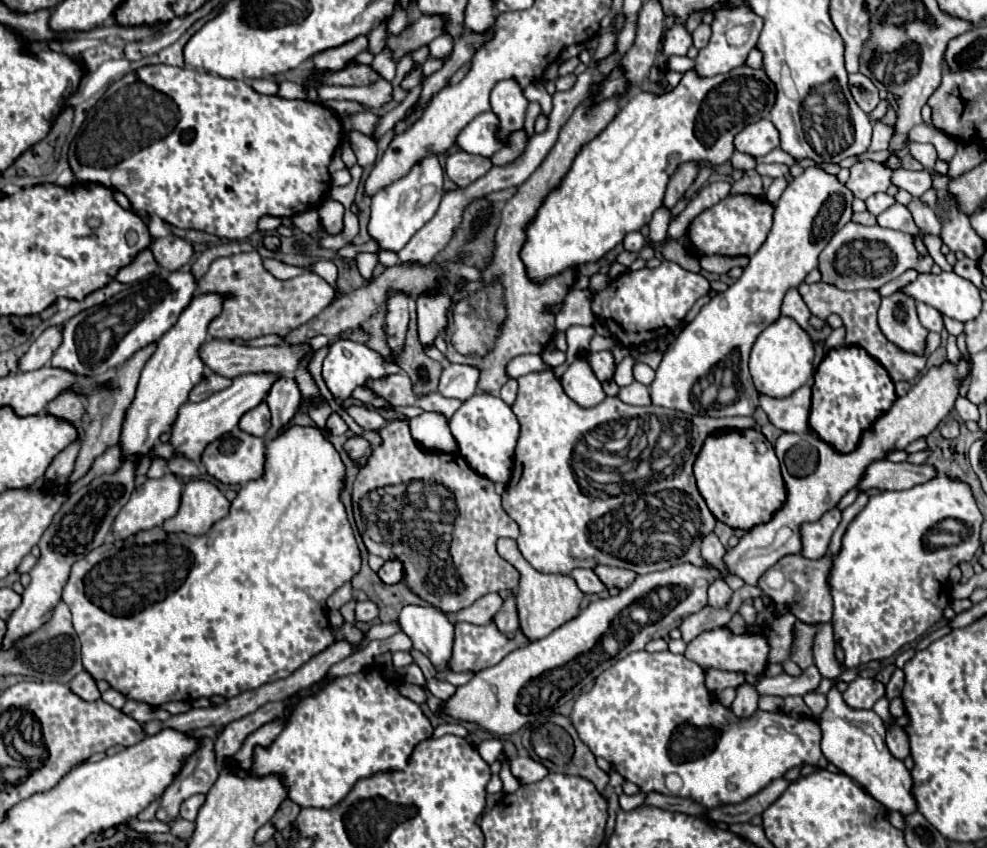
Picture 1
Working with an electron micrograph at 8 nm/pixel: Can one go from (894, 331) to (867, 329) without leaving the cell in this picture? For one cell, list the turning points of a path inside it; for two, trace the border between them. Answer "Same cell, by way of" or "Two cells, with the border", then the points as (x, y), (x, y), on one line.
Two cells, with the border (882, 298), (881, 306), (878, 310), (879, 327), (883, 335), (893, 345), (899, 347), (901, 351), (924, 356), (927, 348), (927, 337), (930, 332)

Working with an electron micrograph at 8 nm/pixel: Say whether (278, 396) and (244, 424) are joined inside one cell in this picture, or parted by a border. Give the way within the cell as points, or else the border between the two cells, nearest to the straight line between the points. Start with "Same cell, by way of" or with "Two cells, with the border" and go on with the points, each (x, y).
Two cells, with the border (263, 438), (267, 434), (267, 431), (270, 429), (271, 422), (270, 409), (265, 400)

